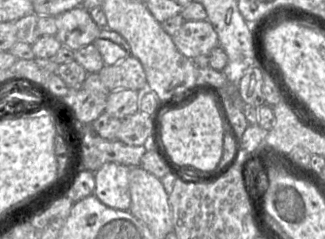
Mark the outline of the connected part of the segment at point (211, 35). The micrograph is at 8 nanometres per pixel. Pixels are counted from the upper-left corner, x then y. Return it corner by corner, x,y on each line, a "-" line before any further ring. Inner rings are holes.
207,19
184,21
172,39
178,51
189,59
205,54
218,45
217,33

